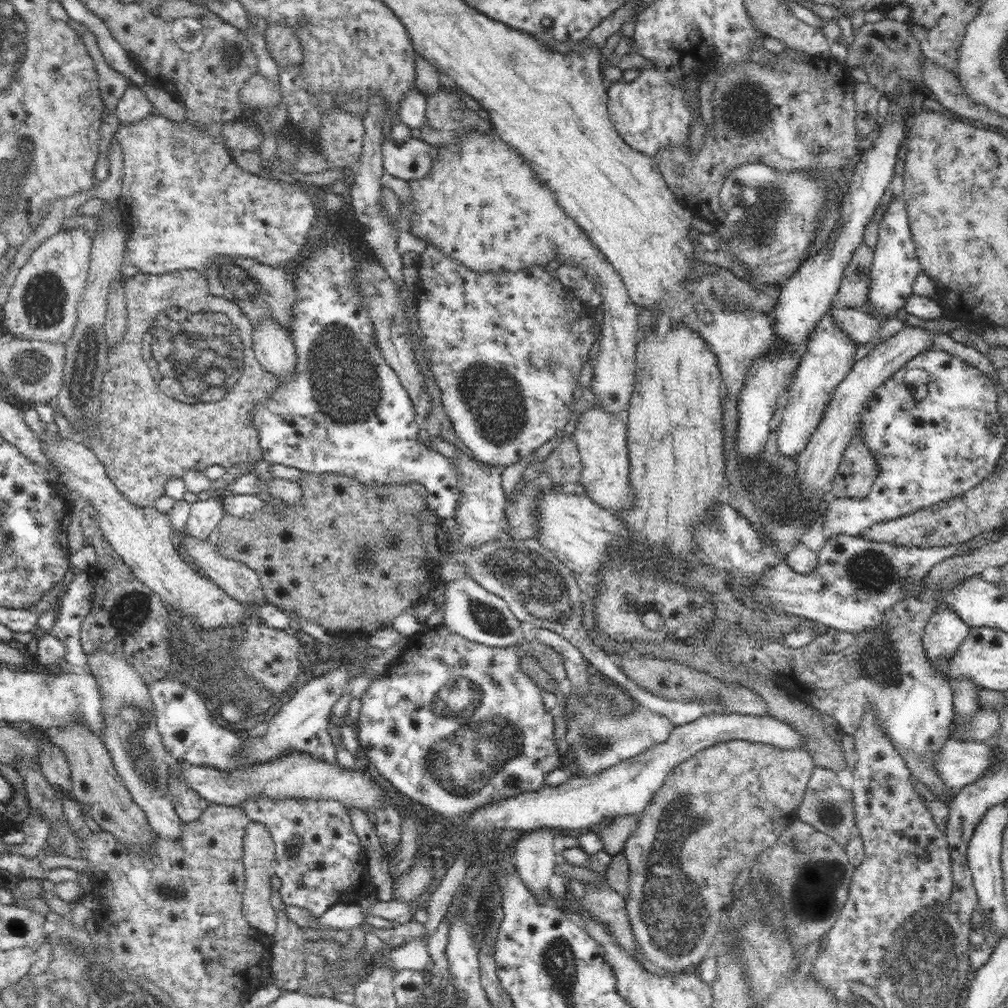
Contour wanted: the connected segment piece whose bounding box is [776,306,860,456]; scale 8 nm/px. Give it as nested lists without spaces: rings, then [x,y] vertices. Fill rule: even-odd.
[[[830,306],[830,310],[818,320],[816,328],[810,332],[808,348],[804,350],[798,370],[794,372],[792,384],[788,386],[788,392],[786,392],[786,400],[784,400],[786,406],[782,410],[782,420],[776,426],[778,450],[784,456],[798,456],[798,452],[808,446],[816,426],[822,422],[822,416],[824,416],[836,388],[848,376],[852,366],[858,362],[856,360],[858,346],[860,344],[850,340],[850,336],[842,328],[842,324],[834,320],[832,306]]]

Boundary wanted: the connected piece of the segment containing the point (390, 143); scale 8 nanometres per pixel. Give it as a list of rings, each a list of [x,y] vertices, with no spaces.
[[[388,132],[382,134],[380,150],[382,150],[384,168],[392,176],[402,178],[406,182],[420,180],[426,174],[430,174],[432,162],[438,156],[438,148],[424,140],[408,138],[406,142],[398,144],[392,140],[392,136]]]

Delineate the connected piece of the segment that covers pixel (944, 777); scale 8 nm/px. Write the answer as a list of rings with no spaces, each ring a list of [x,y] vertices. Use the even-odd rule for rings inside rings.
[[[948,738],[942,750],[932,756],[930,766],[946,788],[958,792],[990,770],[996,760],[994,748],[994,744],[986,746],[980,742],[960,742]]]

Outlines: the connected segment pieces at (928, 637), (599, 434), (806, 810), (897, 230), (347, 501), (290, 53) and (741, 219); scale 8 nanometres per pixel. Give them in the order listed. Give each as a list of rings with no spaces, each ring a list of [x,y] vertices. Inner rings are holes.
[[[940,606],[928,620],[922,636],[924,654],[940,674],[940,662],[946,662],[950,656],[954,656],[968,634],[970,626],[948,606]]]
[[[592,404],[578,416],[576,430],[572,434],[572,440],[576,442],[584,472],[582,472],[582,484],[586,486],[586,494],[594,498],[602,508],[620,512],[624,508],[632,508],[632,490],[630,490],[630,458],[628,458],[628,424],[626,416],[630,414],[628,408],[624,408],[622,414],[610,414],[602,404]]]
[[[816,766],[812,770],[812,778],[808,782],[808,788],[806,788],[806,794],[804,794],[804,802],[798,810],[798,820],[800,822],[806,822],[806,824],[812,824],[818,832],[822,834],[828,834],[836,840],[838,846],[842,848],[848,848],[850,840],[854,840],[858,834],[858,826],[856,826],[856,814],[854,814],[854,798],[852,798],[852,790],[844,790],[838,782],[838,772],[834,770],[828,770],[828,768],[822,768],[822,766]]]
[[[892,198],[878,232],[878,242],[874,248],[874,266],[872,266],[872,280],[870,280],[870,292],[868,292],[868,304],[876,306],[880,314],[892,316],[898,308],[904,308],[904,302],[914,294],[914,282],[918,274],[922,272],[918,252],[912,240],[910,230],[910,216],[906,210],[904,198]]]
[[[304,474],[300,480],[302,500],[294,508],[286,506],[286,516],[276,520],[272,504],[266,512],[248,520],[224,514],[208,540],[232,560],[244,562],[256,570],[266,602],[278,606],[300,620],[318,622],[322,628],[344,634],[376,634],[394,624],[394,618],[408,606],[418,606],[420,590],[414,588],[424,578],[422,566],[426,562],[426,548],[420,536],[420,522],[416,514],[428,502],[428,490],[418,482],[408,484],[380,484],[366,486],[356,478],[340,474]]]
[[[282,22],[268,24],[266,30],[266,44],[272,58],[284,66],[298,66],[304,62],[304,50],[296,36],[296,32]]]
[[[744,164],[736,168],[722,184],[720,202],[722,210],[726,212],[726,220],[722,226],[716,228],[716,232],[726,240],[724,250],[730,250],[746,268],[752,270],[754,278],[746,280],[750,284],[766,286],[766,284],[784,284],[796,270],[802,266],[802,260],[810,248],[810,244],[816,240],[816,228],[820,226],[820,214],[824,208],[826,194],[822,190],[822,182],[812,176],[810,172],[790,172],[790,174],[778,174],[774,168],[766,164]]]

